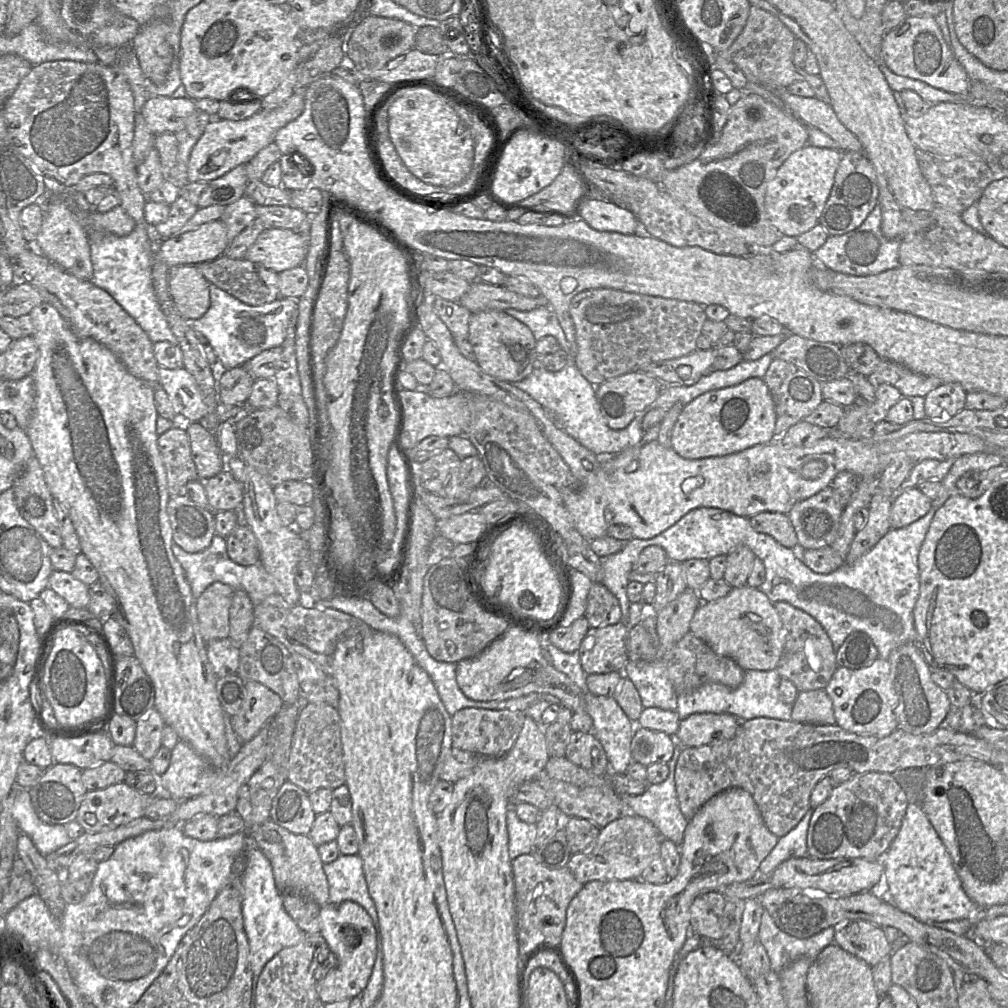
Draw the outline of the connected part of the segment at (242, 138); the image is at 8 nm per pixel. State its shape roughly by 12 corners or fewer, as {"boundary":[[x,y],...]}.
{"boundary":[[306,87],[271,109],[212,118],[187,180],[209,182],[247,164],[301,115]]}

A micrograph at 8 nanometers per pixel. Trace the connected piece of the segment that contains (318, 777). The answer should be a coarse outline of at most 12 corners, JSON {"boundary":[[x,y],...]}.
{"boundary":[[338,710],[298,716],[287,781],[306,793],[345,784]]}

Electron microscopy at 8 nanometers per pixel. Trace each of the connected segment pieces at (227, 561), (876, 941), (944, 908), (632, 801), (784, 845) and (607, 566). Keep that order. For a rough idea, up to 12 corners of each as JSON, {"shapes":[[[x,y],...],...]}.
{"shapes":[[[226,538],[208,548],[171,548],[195,601],[215,582],[244,590],[253,605],[276,594],[261,564],[230,559]],[[835,925],[834,943],[870,967],[892,953],[882,927]],[[928,767],[892,773],[909,804],[882,859],[887,899],[922,923],[986,908],[920,806]],[[675,740],[665,781],[640,795],[620,796],[628,812],[644,817],[678,846],[689,820],[680,810]],[[816,807],[778,842],[758,873],[770,875],[782,862],[807,856],[807,833]],[[632,538],[601,557],[604,585],[618,600],[628,628],[628,576],[649,539]]]}

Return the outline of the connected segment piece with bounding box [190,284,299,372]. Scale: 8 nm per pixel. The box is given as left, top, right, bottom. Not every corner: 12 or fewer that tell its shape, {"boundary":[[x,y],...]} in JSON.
{"boundary":[[211,284],[190,322],[220,372],[280,346],[298,300],[252,306]]}

